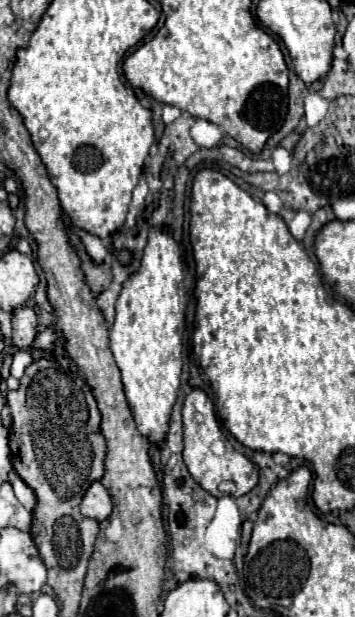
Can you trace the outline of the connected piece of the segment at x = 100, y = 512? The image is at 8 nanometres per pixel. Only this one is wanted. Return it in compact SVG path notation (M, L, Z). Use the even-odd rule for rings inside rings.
M94 482L88 488L88 492L84 494L84 502L80 504L80 512L82 512L82 516L96 520L98 524L110 518L112 500L110 500L110 494L106 492L106 488L100 482Z

